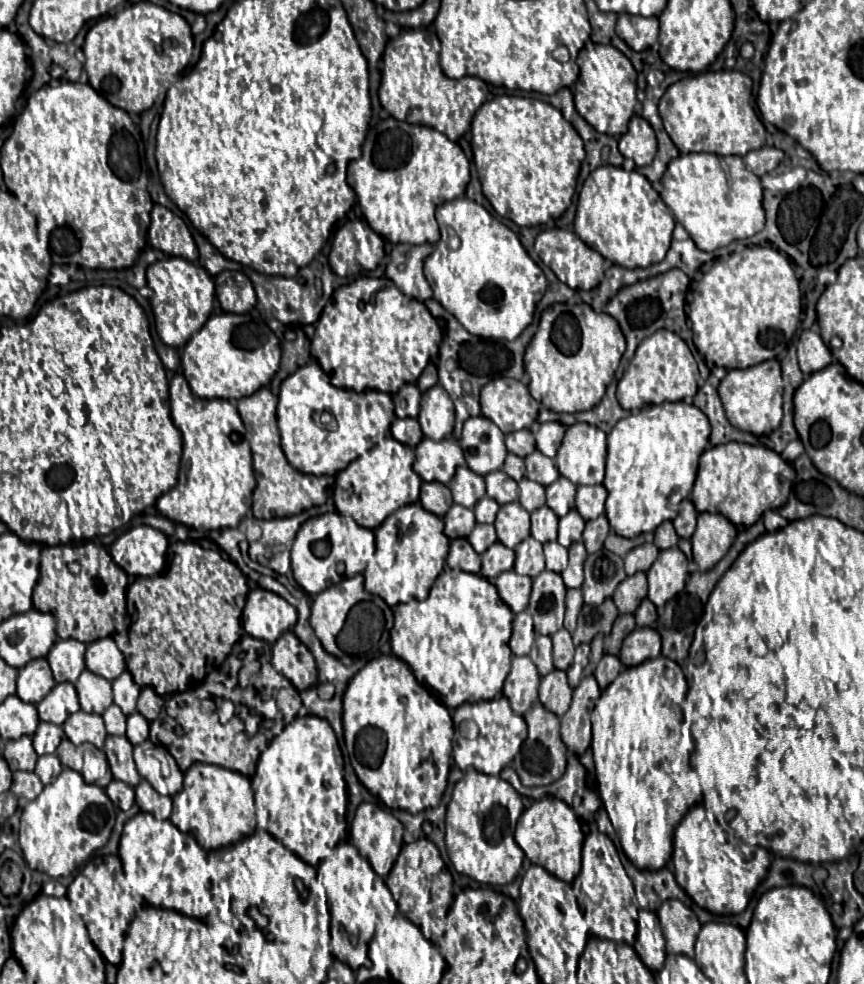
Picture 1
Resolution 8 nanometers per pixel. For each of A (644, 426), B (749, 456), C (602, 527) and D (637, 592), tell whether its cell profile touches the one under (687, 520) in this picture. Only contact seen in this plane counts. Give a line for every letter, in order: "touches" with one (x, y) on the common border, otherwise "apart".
A: touches (678, 510)
B: touches (693, 504)
C: apart
D: apart

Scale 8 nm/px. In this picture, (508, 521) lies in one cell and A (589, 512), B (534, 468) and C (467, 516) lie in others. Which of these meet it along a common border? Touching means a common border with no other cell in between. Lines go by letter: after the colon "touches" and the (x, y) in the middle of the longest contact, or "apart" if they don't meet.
A: apart
B: apart
C: apart

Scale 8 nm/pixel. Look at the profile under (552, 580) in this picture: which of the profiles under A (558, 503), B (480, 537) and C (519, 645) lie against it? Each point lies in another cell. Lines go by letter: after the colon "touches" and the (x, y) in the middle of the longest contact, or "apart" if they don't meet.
A: apart
B: apart
C: touches (532, 621)

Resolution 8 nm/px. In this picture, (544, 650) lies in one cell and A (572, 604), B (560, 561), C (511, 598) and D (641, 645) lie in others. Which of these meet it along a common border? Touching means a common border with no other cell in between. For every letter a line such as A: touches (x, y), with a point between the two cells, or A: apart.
A: apart
B: apart
C: apart
D: apart

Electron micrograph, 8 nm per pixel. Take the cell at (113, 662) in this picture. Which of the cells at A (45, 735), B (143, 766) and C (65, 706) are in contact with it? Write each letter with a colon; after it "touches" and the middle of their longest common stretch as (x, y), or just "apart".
A: apart
B: apart
C: apart

